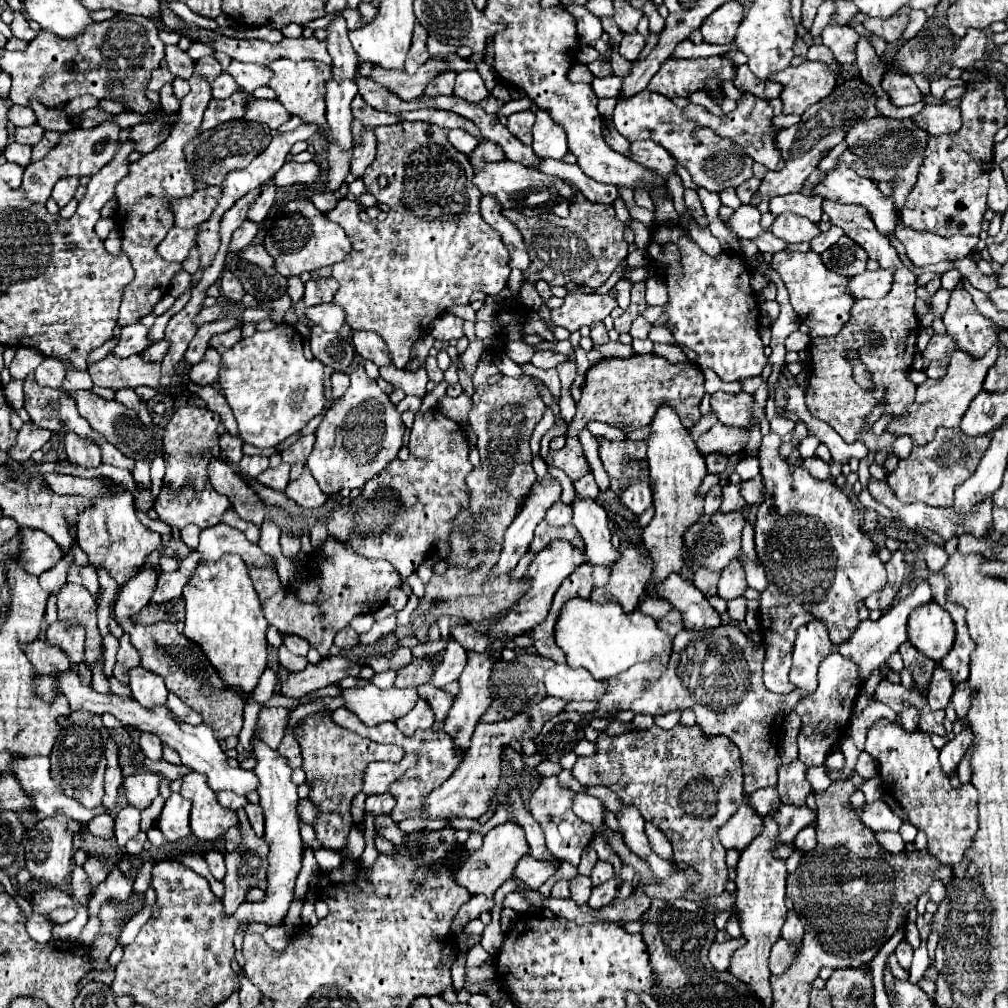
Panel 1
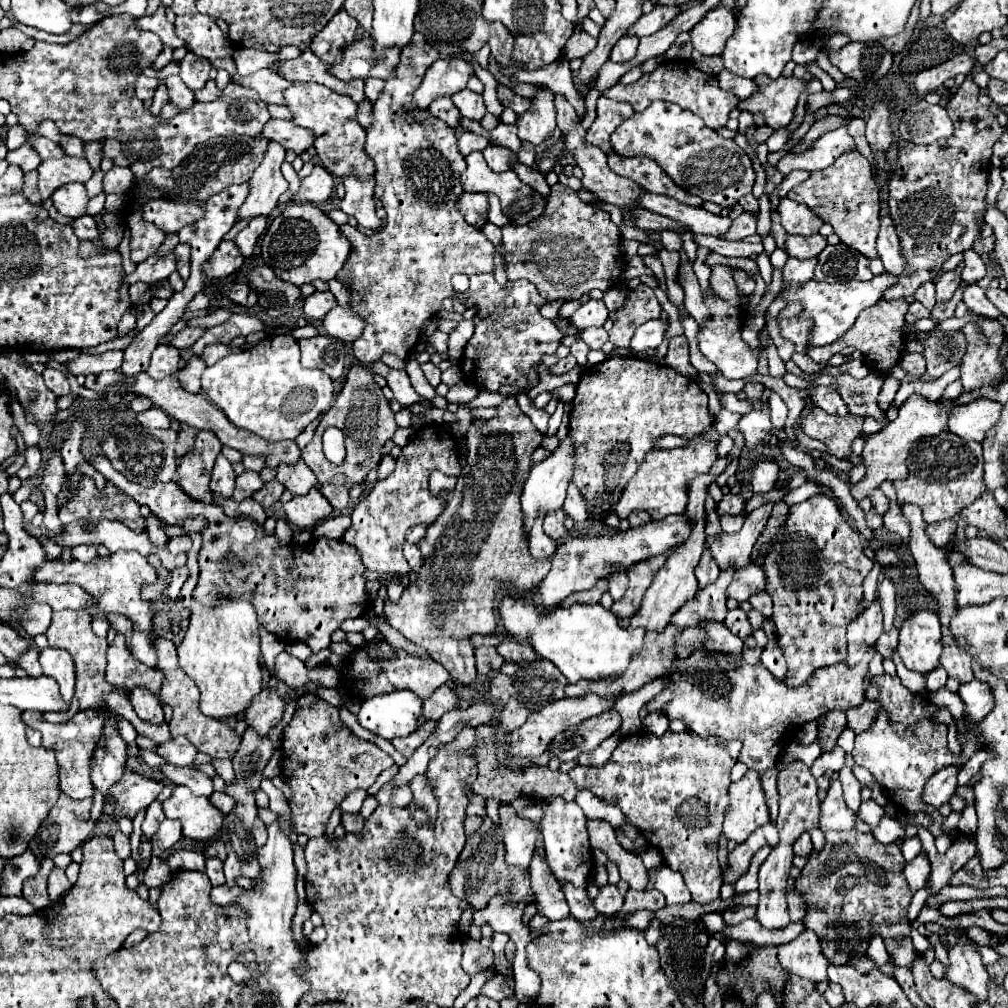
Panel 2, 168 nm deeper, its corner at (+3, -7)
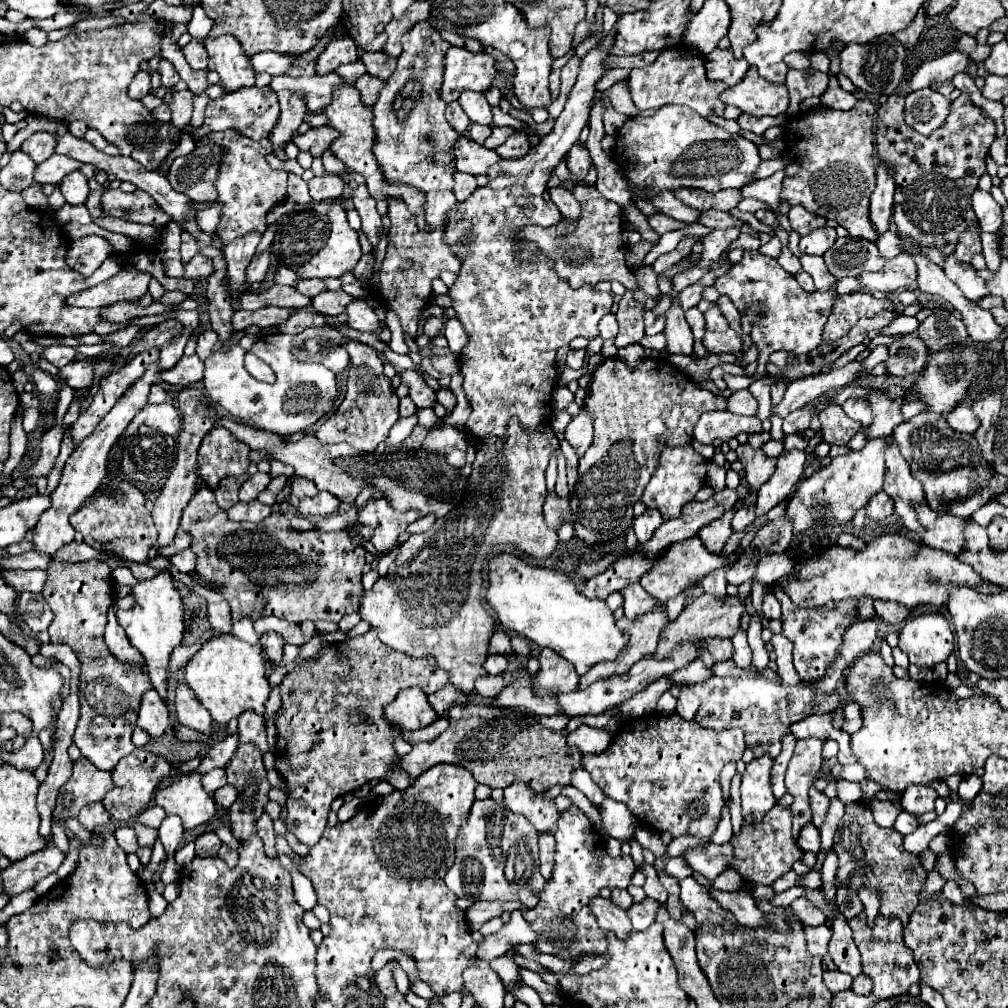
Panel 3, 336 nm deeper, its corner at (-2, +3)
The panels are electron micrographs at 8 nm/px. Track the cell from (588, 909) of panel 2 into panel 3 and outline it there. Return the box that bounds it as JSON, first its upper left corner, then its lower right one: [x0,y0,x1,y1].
[588,896,632,938]

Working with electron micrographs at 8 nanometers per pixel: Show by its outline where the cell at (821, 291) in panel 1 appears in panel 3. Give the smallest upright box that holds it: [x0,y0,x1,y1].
[856,254,916,292]

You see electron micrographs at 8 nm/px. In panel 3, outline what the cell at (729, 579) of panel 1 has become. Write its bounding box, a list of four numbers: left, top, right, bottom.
[750,554,794,588]

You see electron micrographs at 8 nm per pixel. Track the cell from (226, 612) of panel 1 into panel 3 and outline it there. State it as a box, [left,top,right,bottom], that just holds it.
[184,634,272,724]

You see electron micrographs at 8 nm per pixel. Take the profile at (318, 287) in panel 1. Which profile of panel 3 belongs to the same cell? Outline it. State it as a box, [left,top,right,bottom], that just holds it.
[312,290,352,316]

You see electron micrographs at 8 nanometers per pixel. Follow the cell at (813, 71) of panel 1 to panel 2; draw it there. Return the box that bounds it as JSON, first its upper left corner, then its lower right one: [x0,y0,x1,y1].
[737,74,807,130]

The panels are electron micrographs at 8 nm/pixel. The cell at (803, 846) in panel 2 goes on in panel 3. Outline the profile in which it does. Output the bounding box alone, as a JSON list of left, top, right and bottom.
[798,822,820,854]

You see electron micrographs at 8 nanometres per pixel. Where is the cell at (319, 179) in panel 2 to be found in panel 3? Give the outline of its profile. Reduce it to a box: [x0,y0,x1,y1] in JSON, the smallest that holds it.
[308,172,344,202]

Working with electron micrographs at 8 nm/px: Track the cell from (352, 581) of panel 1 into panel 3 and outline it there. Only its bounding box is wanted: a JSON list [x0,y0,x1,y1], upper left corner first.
[180,486,366,624]

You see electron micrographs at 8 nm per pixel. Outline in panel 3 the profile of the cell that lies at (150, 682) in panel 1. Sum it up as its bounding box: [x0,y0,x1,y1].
[138,690,170,736]

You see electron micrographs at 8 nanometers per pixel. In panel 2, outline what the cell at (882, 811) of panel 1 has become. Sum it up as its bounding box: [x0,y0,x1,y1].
[819,780,855,832]

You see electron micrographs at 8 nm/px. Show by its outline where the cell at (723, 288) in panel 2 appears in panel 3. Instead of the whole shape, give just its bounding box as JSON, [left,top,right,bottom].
[714,252,836,393]

